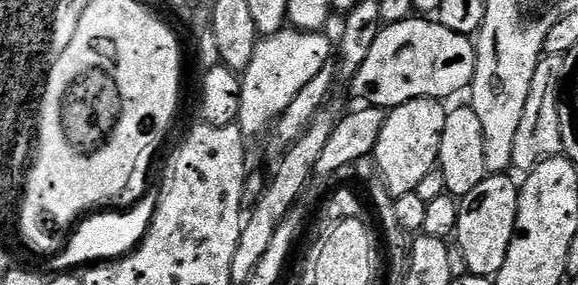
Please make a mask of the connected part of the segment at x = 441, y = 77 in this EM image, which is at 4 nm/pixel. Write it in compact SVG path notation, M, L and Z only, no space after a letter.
M411 17L383 26L352 83L356 94L366 91L369 106L393 109L413 99L446 101L457 91L465 92L475 73L476 43L471 36L456 33L430 17Z

